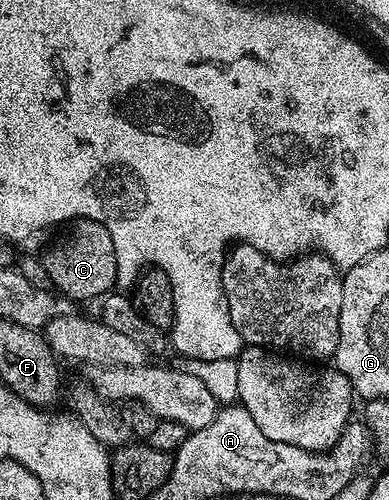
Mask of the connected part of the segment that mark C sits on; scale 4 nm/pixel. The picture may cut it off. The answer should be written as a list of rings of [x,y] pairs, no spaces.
[[[77,218],[70,223],[68,232],[64,238],[59,238],[47,250],[47,255],[42,255],[41,261],[45,270],[52,278],[54,289],[62,297],[74,300],[76,303],[87,302],[90,298],[102,299],[108,292],[116,289],[115,277],[117,276],[117,252],[113,248],[113,236],[109,236],[105,224],[97,224],[97,220]]]

